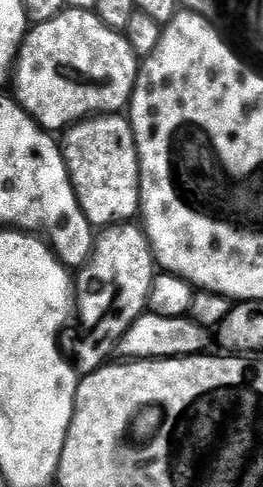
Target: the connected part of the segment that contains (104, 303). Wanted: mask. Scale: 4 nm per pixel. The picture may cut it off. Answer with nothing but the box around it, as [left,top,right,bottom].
[73,224,157,375]

